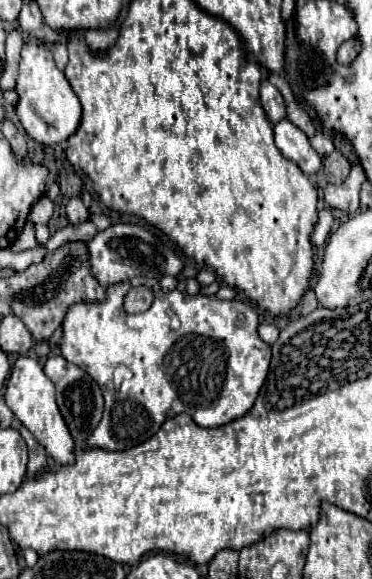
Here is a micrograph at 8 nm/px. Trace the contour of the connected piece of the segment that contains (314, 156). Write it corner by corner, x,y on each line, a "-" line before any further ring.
288,118
274,126
274,140
284,158
296,162
304,174
312,176
322,168
320,154
310,146
308,136

